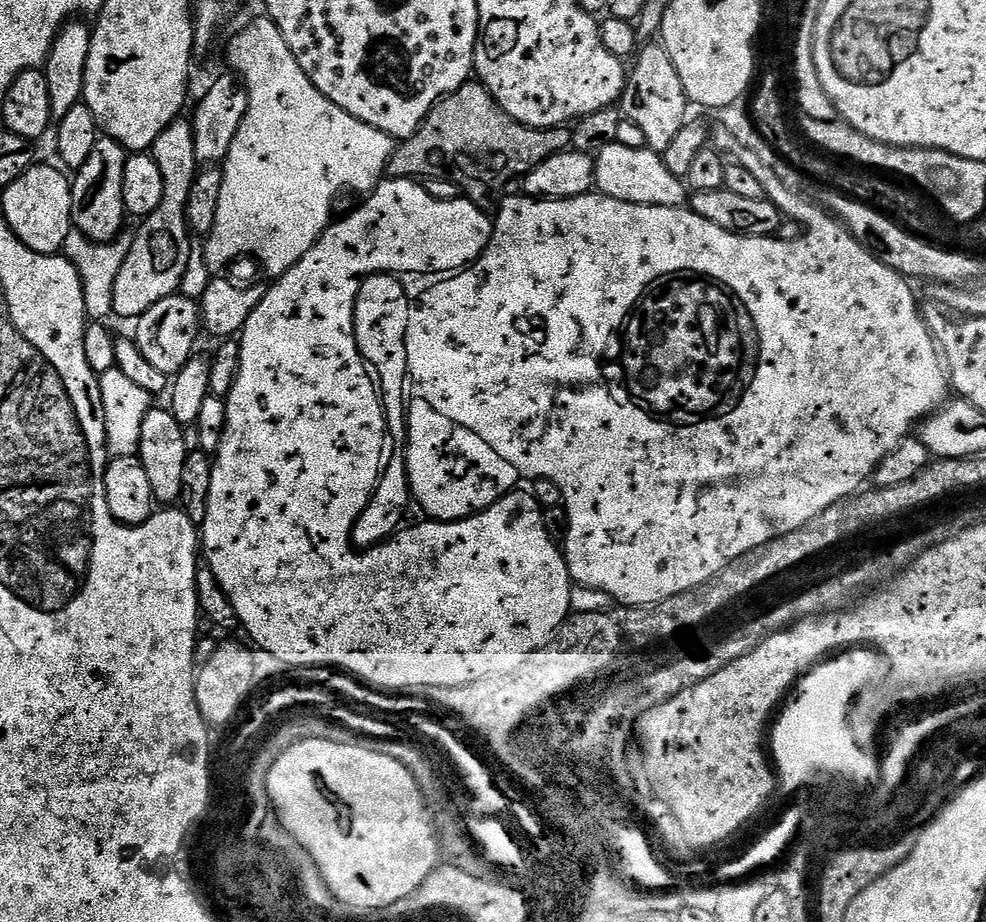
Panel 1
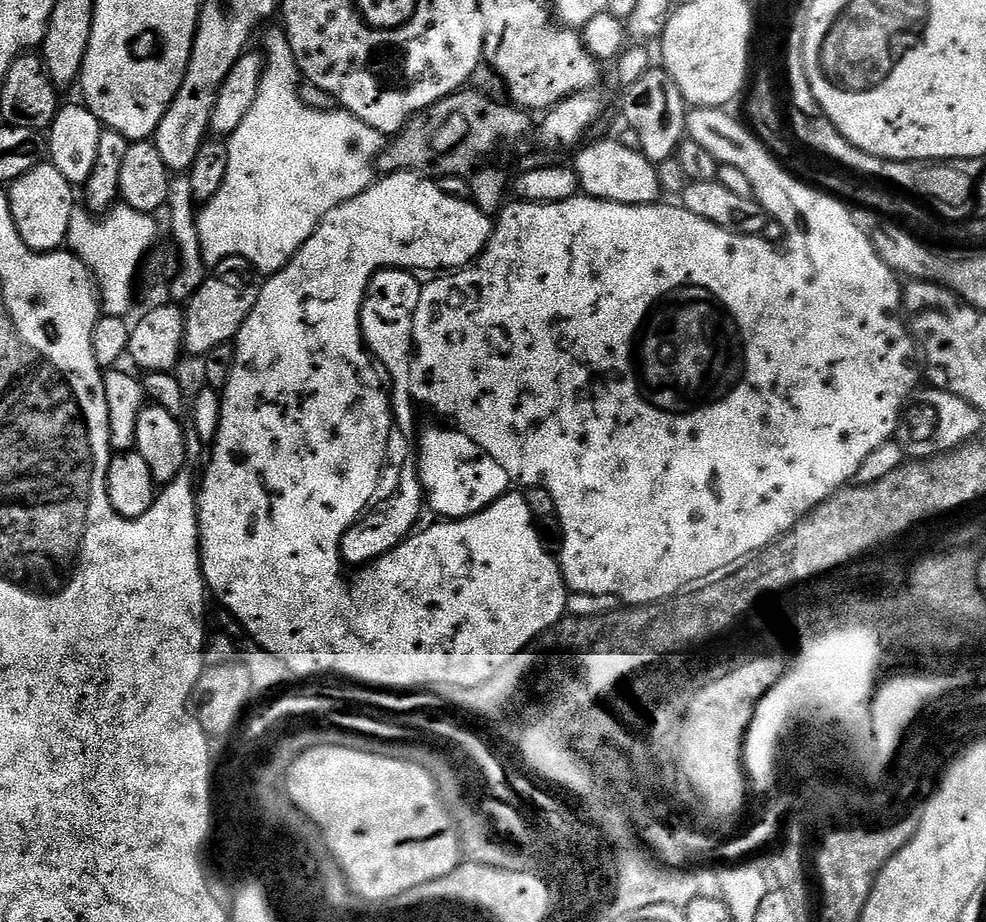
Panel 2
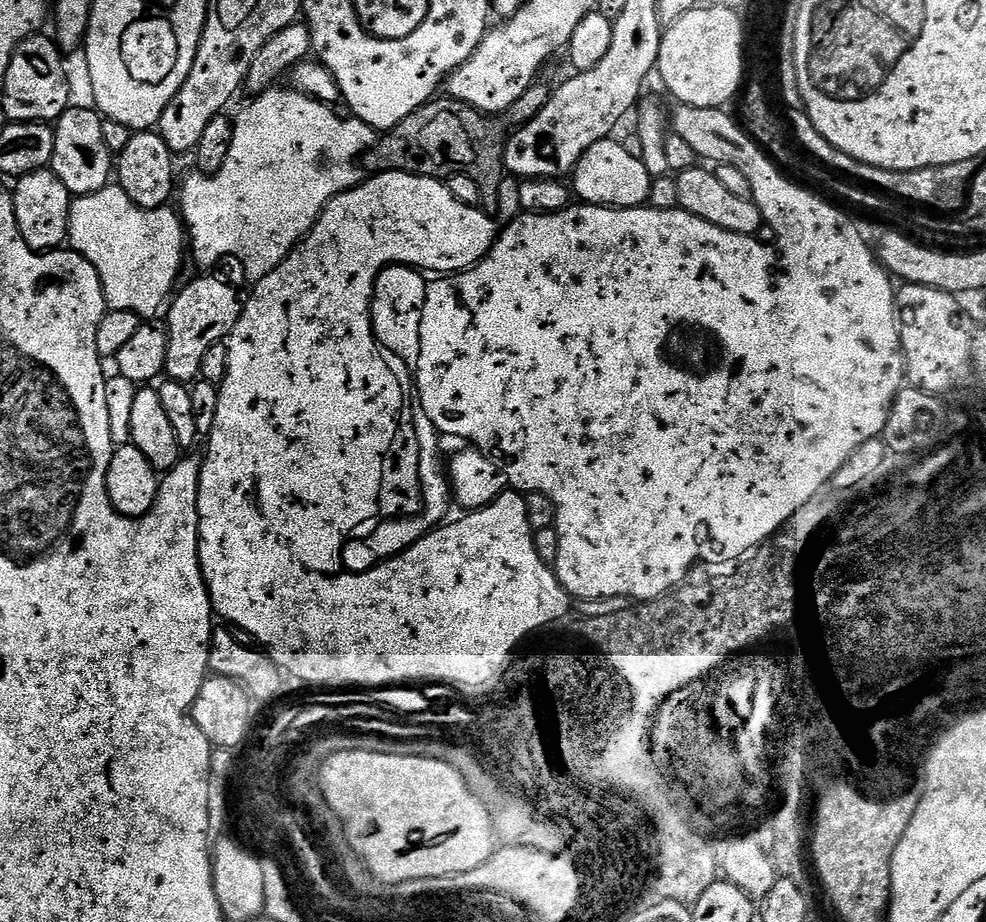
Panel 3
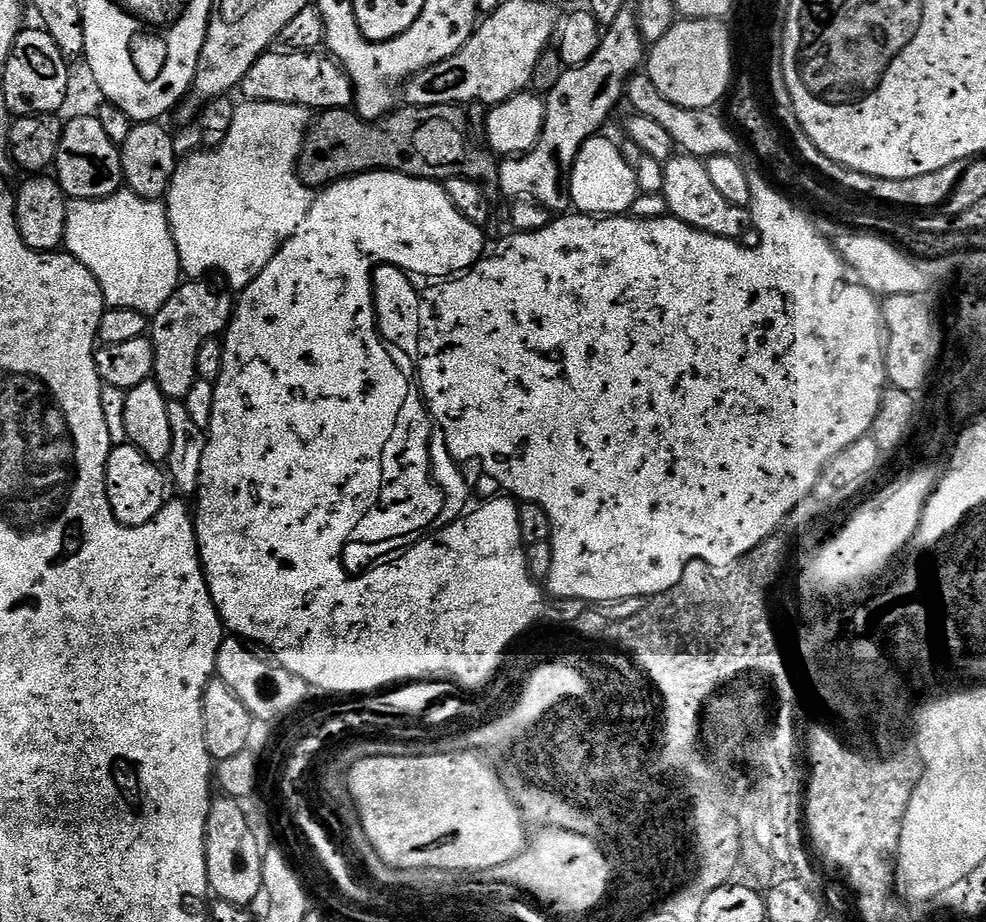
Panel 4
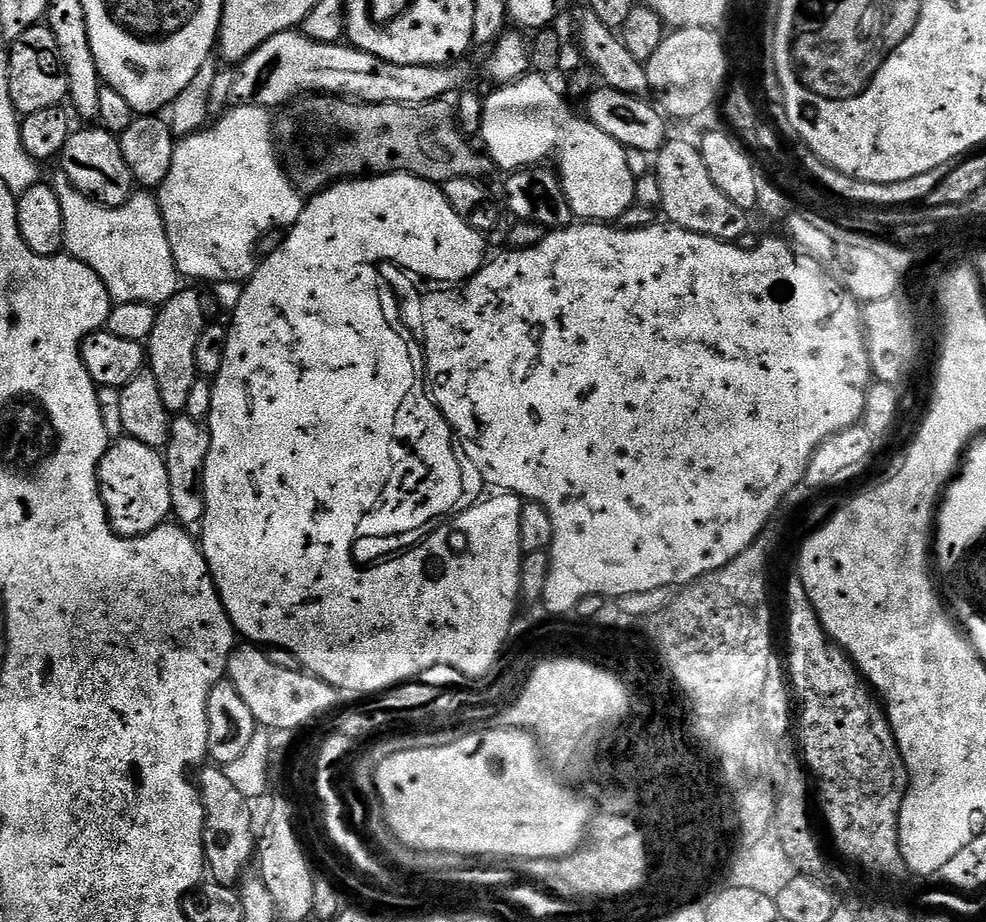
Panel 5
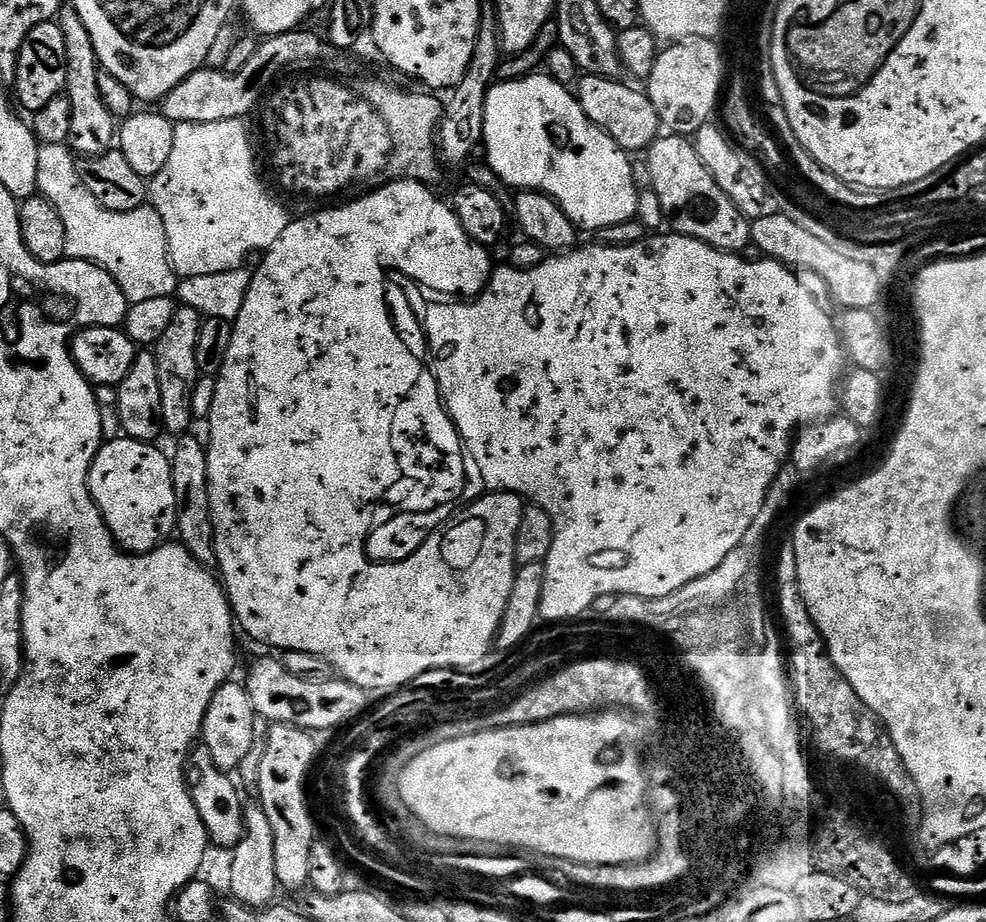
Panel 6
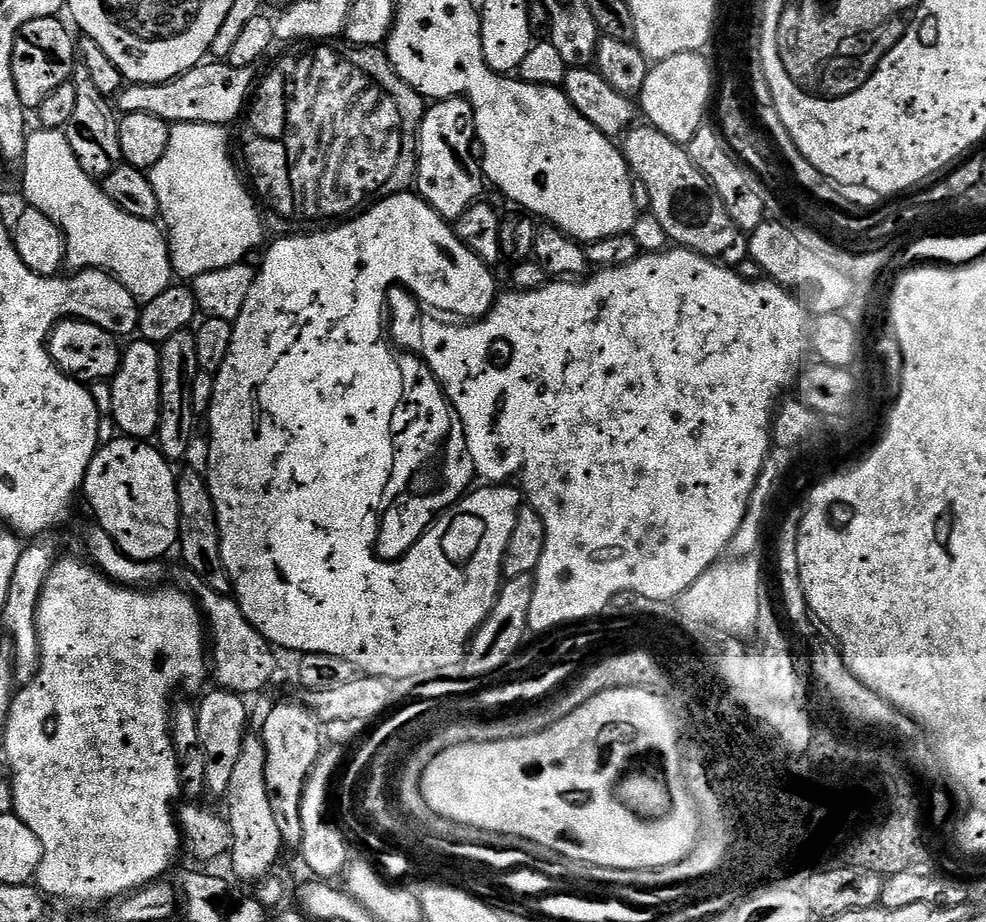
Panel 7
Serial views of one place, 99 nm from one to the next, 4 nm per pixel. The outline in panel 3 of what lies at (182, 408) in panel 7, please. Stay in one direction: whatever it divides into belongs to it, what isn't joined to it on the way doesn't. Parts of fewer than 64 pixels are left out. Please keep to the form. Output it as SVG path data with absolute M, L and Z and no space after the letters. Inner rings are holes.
M200 274L197 280L190 281L184 289L181 287L171 297L166 308L168 345L164 372L167 379L177 380L179 384L191 385L199 377L202 370L202 354L206 354L210 346L227 341L238 318L242 318L245 297L240 296L234 285L212 275L216 274Z

